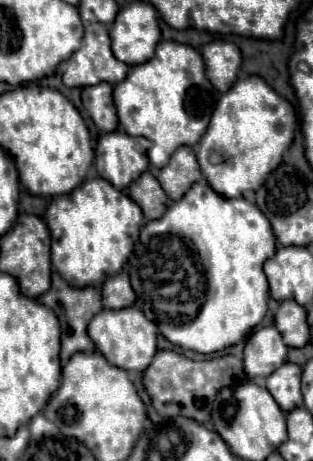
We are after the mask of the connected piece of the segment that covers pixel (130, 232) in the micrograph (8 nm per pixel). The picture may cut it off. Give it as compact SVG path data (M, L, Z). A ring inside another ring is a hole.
M106 179L84 181L76 191L60 195L46 211L52 235L52 265L72 287L100 287L104 279L120 273L134 249L144 215L126 193L116 191Z

